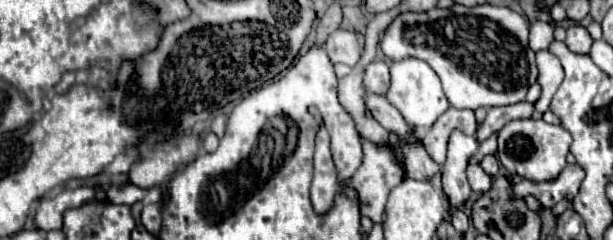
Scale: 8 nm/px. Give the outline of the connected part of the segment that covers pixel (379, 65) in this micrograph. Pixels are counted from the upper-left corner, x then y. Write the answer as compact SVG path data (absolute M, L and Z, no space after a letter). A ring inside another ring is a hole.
M373 61L365 69L363 83L365 83L365 89L369 93L385 95L389 91L389 65L385 61Z

